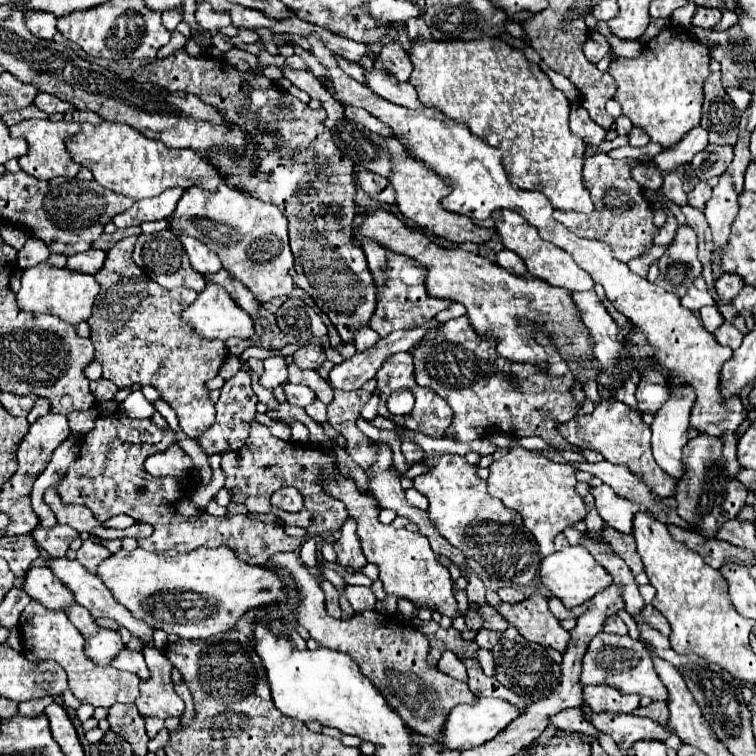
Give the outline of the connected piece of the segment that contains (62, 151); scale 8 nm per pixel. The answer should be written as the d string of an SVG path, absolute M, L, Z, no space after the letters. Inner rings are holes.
M27 119L19 125L11 127L11 137L23 137L29 145L29 151L25 157L19 157L19 167L37 179L53 179L53 177L75 177L81 169L79 163L75 163L69 157L69 151L65 149L65 139L73 137L79 131L81 125L67 123L67 121L49 121L49 119Z

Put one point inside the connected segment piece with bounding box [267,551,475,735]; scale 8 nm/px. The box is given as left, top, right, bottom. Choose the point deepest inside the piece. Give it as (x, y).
(393, 656)

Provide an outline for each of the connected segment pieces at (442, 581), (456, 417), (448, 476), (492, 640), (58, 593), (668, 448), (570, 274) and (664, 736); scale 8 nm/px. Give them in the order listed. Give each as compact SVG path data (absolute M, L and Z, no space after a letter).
M343 475L337 481L323 483L323 487L331 497L343 501L349 517L357 521L357 535L361 539L363 555L369 563L375 563L379 567L379 579L383 581L387 595L395 595L397 599L409 599L417 609L433 609L453 619L459 617L457 601L453 597L453 579L447 567L437 563L437 553L429 547L425 535L409 533L407 529L393 529L391 525L379 523L379 505L375 497L361 493L357 485Z
M467 317L449 319L429 329L423 341L413 347L411 355L413 355L417 385L435 391L453 409L453 421L445 431L447 439L453 439L457 443L473 443L475 439L489 437L495 433L503 433L515 439L537 435L537 437L543 437L551 447L573 449L557 431L557 423L569 421L581 411L573 395L573 385L577 377L571 373L571 369L561 357L555 355L555 363L549 365L547 371L539 369L537 365L521 365L521 363L503 359L499 353L495 353L495 345L491 339L477 337L477 333L473 333Z
M431 453L423 459L427 473L413 479L415 489L429 499L429 521L465 557L475 559L493 579L509 585L527 585L539 569L541 557L533 535L523 527L521 515L501 505L487 493L487 481L477 475L477 465L467 463L465 455Z
M481 627L479 631L477 631L477 637L475 637L475 643L479 645L479 647L485 647L485 649L493 649L493 645L499 641L499 637L501 637L501 633L499 631L491 631L491 629L485 629L485 627Z
M29 567L23 579L23 591L53 611L63 611L73 603L73 595L61 581L57 581L49 567Z
M671 389L669 401L657 411L651 425L653 457L657 465L675 479L681 479L685 475L683 447L689 441L687 429L691 407L693 407L691 389Z
M499 209L499 211L493 211L491 219L495 221L495 231L501 237L505 249L515 251L525 261L527 271L533 277L541 277L549 285L553 285L553 287L565 287L569 291L589 291L589 289L595 287L595 281L591 279L591 275L587 271L583 271L581 267L577 267L577 263L573 261L571 255L567 255L565 251L561 251L553 243L543 241L539 237L537 229L533 229L519 213L513 213L509 209Z
M595 713L591 723L613 737L613 741L619 745L619 749L629 749L633 743L641 739L657 739L663 741L669 749L677 751L683 741L673 733L671 729L663 727L661 723L647 719L647 717L637 717L637 715L609 715L609 713Z

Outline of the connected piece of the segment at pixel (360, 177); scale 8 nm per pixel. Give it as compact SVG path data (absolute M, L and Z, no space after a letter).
M359 171L357 173L357 183L359 187L369 193L371 199L381 201L381 203L395 203L395 193L393 187L389 185L389 181L377 173L371 171Z

